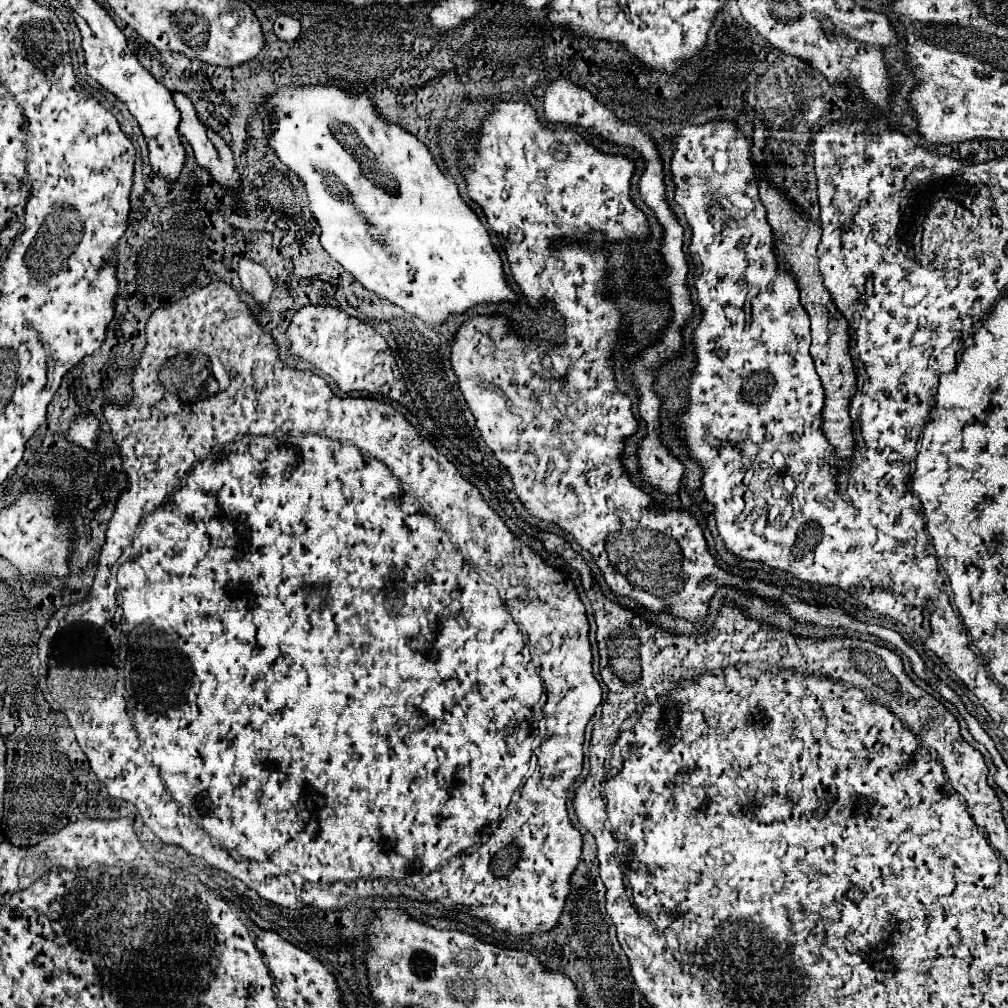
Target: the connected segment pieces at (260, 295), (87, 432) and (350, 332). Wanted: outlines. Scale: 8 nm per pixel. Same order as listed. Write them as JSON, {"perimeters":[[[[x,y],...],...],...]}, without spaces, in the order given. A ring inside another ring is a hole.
{"perimeters":[[[[241,260],[239,262],[239,278],[243,292],[249,294],[261,308],[267,308],[267,302],[273,296],[273,280],[269,272],[251,260]]],[[[85,416],[85,418],[77,418],[73,422],[73,428],[67,432],[69,440],[73,440],[75,444],[83,446],[83,448],[91,448],[97,442],[97,430],[99,424],[93,416]]],[[[303,306],[299,312],[295,312],[293,322],[287,328],[287,336],[291,342],[291,356],[331,376],[343,393],[378,393],[383,385],[392,385],[400,377],[395,357],[383,336],[375,332],[373,326],[359,322],[337,308]]]]}

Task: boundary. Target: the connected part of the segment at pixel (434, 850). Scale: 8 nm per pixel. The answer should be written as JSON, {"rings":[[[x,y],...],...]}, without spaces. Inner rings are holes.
{"rings":[[[211,282],[211,284],[209,284],[209,286],[205,286],[205,288],[199,288],[199,290],[195,290],[195,292],[193,292],[193,294],[191,294],[191,296],[187,296],[187,298],[185,298],[185,300],[179,300],[179,302],[175,302],[175,304],[171,304],[171,306],[169,306],[169,308],[159,308],[159,310],[155,310],[155,312],[153,312],[153,314],[151,314],[151,316],[149,316],[149,320],[147,320],[147,326],[145,326],[145,336],[147,336],[147,344],[145,344],[145,348],[143,348],[143,354],[141,354],[141,360],[139,360],[139,364],[137,364],[137,366],[135,366],[135,374],[133,374],[133,380],[131,380],[131,388],[133,388],[133,398],[131,398],[131,400],[129,400],[129,402],[125,402],[125,404],[115,404],[115,402],[109,402],[109,404],[105,404],[105,408],[103,408],[103,416],[105,416],[105,420],[107,420],[107,424],[109,424],[109,428],[111,428],[111,434],[115,434],[115,442],[117,442],[117,446],[119,446],[119,456],[121,456],[121,460],[123,460],[123,472],[125,472],[125,474],[127,474],[127,478],[129,478],[129,486],[127,486],[127,490],[125,490],[125,492],[121,492],[121,496],[119,496],[119,498],[117,498],[117,504],[115,504],[115,512],[113,512],[113,518],[111,518],[111,520],[109,520],[109,524],[107,524],[107,532],[105,532],[105,536],[133,536],[133,540],[131,540],[131,546],[128,546],[128,547],[127,547],[127,548],[125,548],[125,550],[123,550],[123,552],[121,552],[121,556],[117,556],[117,560],[113,560],[113,561],[117,561],[117,562],[116,562],[116,563],[115,563],[115,564],[113,564],[113,565],[112,565],[112,566],[111,566],[111,565],[109,565],[109,572],[110,572],[110,576],[109,576],[109,584],[105,584],[105,582],[107,582],[107,578],[101,578],[101,580],[103,580],[103,582],[101,582],[101,580],[99,580],[99,572],[97,572],[97,576],[95,576],[95,580],[93,580],[93,584],[91,584],[91,590],[89,590],[89,594],[87,594],[87,598],[85,598],[85,600],[83,600],[83,602],[77,602],[77,604],[69,604],[69,606],[61,606],[61,608],[59,608],[59,610],[57,610],[57,612],[55,612],[55,614],[53,614],[53,616],[51,616],[51,620],[49,620],[49,624],[47,624],[47,628],[45,628],[45,630],[43,630],[43,632],[41,632],[41,638],[39,638],[39,644],[37,644],[37,650],[39,650],[39,660],[41,660],[41,666],[39,666],[39,688],[41,688],[41,692],[43,692],[43,696],[45,696],[45,700],[47,700],[47,702],[49,702],[49,704],[51,704],[51,706],[55,706],[55,708],[57,708],[57,710],[67,710],[67,718],[69,718],[69,724],[71,724],[71,728],[73,728],[73,730],[75,730],[75,736],[77,736],[77,742],[79,742],[79,746],[81,746],[81,748],[83,748],[83,752],[85,752],[85,756],[87,756],[87,760],[89,760],[89,764],[91,764],[91,770],[93,770],[93,772],[95,772],[95,774],[97,774],[97,778],[99,778],[99,780],[101,780],[101,782],[103,782],[103,784],[105,784],[105,788],[107,788],[107,792],[109,792],[109,794],[111,794],[111,796],[113,796],[113,798],[121,798],[121,800],[127,800],[127,802],[131,802],[131,804],[135,804],[135,806],[137,806],[137,810],[139,810],[139,812],[141,812],[141,816],[143,816],[143,822],[145,822],[145,826],[149,826],[149,828],[151,828],[151,830],[153,830],[153,832],[155,832],[155,834],[157,834],[157,836],[159,836],[159,838],[161,838],[161,840],[163,840],[163,842],[165,842],[165,844],[177,844],[177,846],[181,846],[181,848],[183,848],[183,850],[187,850],[187,852],[191,852],[191,854],[195,854],[195,856],[199,856],[199,858],[203,858],[203,860],[205,860],[205,862],[207,862],[207,864],[209,864],[209,866],[215,866],[215,868],[219,868],[219,870],[225,870],[225,872],[227,872],[227,874],[231,874],[231,876],[233,876],[233,878],[239,878],[239,880],[241,880],[241,882],[245,882],[245,884],[247,884],[247,886],[249,886],[249,888],[253,888],[253,886],[257,886],[257,890],[255,890],[255,892],[257,892],[257,894],[259,894],[259,896],[261,896],[261,898],[265,898],[265,900],[269,900],[269,902],[273,902],[273,904],[279,904],[279,906],[285,906],[285,908],[293,908],[293,910],[299,910],[299,908],[305,908],[305,906],[311,906],[311,908],[315,908],[315,910],[343,910],[343,908],[347,908],[347,906],[349,906],[349,904],[351,904],[351,902],[355,902],[355,900],[361,900],[361,896],[363,896],[363,898],[369,898],[369,896],[393,896],[393,898],[385,898],[385,900],[395,900],[395,898],[405,898],[405,896],[409,896],[409,898],[415,898],[415,900],[421,900],[421,902],[425,902],[425,904],[429,904],[429,906],[433,906],[433,904],[435,904],[435,902],[437,902],[437,910],[443,910],[443,912],[445,912],[445,910],[451,910],[451,908],[461,908],[461,910],[467,910],[467,912],[469,912],[469,914],[471,914],[471,916],[473,916],[473,918],[477,918],[477,920],[483,920],[483,922],[487,922],[487,924],[489,924],[489,926],[491,926],[491,928],[493,928],[493,930],[499,930],[499,932],[505,932],[505,934],[515,934],[515,936],[539,936],[539,934],[545,934],[545,932],[551,932],[551,930],[553,930],[553,928],[557,928],[557,924],[559,924],[559,918],[561,918],[561,914],[563,914],[563,912],[565,912],[565,902],[567,902],[567,896],[569,896],[569,894],[571,894],[571,876],[573,876],[573,872],[575,872],[575,868],[577,868],[577,864],[579,864],[579,862],[581,862],[581,848],[583,848],[583,838],[581,838],[581,834],[579,834],[579,830],[575,830],[575,828],[573,828],[573,826],[571,826],[571,822],[569,822],[569,816],[567,816],[567,792],[569,792],[569,788],[571,788],[571,786],[573,786],[573,784],[575,784],[575,782],[577,782],[577,778],[579,778],[579,776],[581,776],[581,772],[583,772],[583,738],[585,738],[585,726],[587,726],[587,724],[589,724],[589,720],[591,720],[591,716],[593,716],[593,714],[595,714],[595,708],[597,708],[597,706],[599,706],[599,704],[601,704],[601,686],[599,686],[599,684],[597,684],[597,680],[595,680],[595,676],[593,676],[593,656],[591,656],[591,648],[589,648],[589,638],[587,638],[587,634],[589,634],[589,624],[587,624],[587,616],[585,616],[585,606],[583,606],[583,604],[581,604],[581,600],[579,600],[579,596],[577,596],[577,590],[575,590],[575,586],[573,586],[573,582],[571,582],[571,580],[569,580],[569,578],[565,578],[565,576],[563,576],[563,574],[561,574],[561,572],[557,572],[557,570],[555,570],[555,568],[551,568],[551,566],[547,566],[547,564],[546,564],[546,563],[545,563],[545,562],[544,562],[544,560],[543,560],[543,559],[542,559],[542,558],[541,558],[541,557],[540,557],[540,556],[539,556],[539,555],[536,555],[536,553],[535,553],[535,552],[534,552],[534,551],[533,551],[533,550],[532,550],[532,549],[531,549],[531,548],[530,548],[530,547],[528,547],[528,546],[526,546],[526,545],[525,545],[525,544],[523,544],[523,543],[522,543],[522,542],[519,542],[519,540],[517,540],[517,538],[515,538],[515,536],[513,536],[513,532],[511,532],[511,530],[509,530],[509,528],[507,528],[507,526],[505,526],[505,524],[503,524],[503,520],[501,520],[501,518],[499,518],[499,516],[497,516],[497,514],[495,514],[495,512],[493,512],[493,510],[491,510],[491,508],[489,508],[489,506],[487,506],[487,504],[485,504],[485,500],[483,500],[483,498],[481,498],[481,494],[479,494],[479,492],[477,492],[477,488],[473,488],[473,486],[471,486],[471,484],[469,484],[469,482],[467,482],[467,480],[463,480],[463,478],[461,478],[461,474],[459,474],[459,472],[457,472],[457,468],[455,468],[455,466],[453,466],[453,464],[451,464],[451,462],[449,462],[449,460],[447,460],[447,458],[445,458],[445,456],[443,456],[443,454],[439,454],[439,452],[437,452],[437,450],[435,450],[435,446],[433,446],[433,444],[431,444],[431,442],[427,442],[427,440],[423,440],[423,438],[421,438],[421,436],[419,436],[419,434],[417,434],[417,430],[415,430],[415,428],[413,428],[413,426],[411,426],[411,424],[409,424],[409,422],[407,422],[407,420],[405,420],[405,416],[403,416],[403,414],[401,414],[401,412],[397,412],[397,410],[393,410],[393,408],[391,408],[391,406],[389,406],[389,404],[385,404],[385,402],[381,402],[381,400],[375,400],[375,398],[339,398],[339,396],[335,396],[335,394],[333,394],[333,392],[331,392],[331,390],[329,390],[329,386],[327,386],[327,382],[325,382],[325,380],[323,380],[323,378],[321,378],[321,376],[317,376],[317,374],[313,374],[313,372],[309,372],[309,370],[295,370],[295,368],[289,368],[289,366],[287,366],[287,364],[283,364],[283,362],[281,362],[281,360],[279,360],[279,356],[277,356],[277,348],[275,348],[275,344],[273,344],[273,340],[271,340],[271,336],[269,336],[269,334],[267,334],[267,332],[265,332],[265,330],[263,330],[263,328],[259,328],[259,326],[257,326],[257,322],[255,322],[255,318],[253,318],[253,314],[251,314],[251,312],[249,312],[249,308],[247,308],[247,304],[245,304],[245,302],[243,302],[243,300],[241,300],[241,298],[239,298],[239,296],[237,296],[237,292],[235,292],[235,290],[233,290],[233,288],[231,288],[231,286],[229,286],[229,284],[225,284],[225,282]],[[177,354],[185,354],[185,356],[189,356],[189,358],[201,358],[201,356],[205,356],[205,358],[207,358],[207,360],[209,360],[209,362],[211,362],[211,364],[213,364],[213,370],[211,370],[211,376],[213,376],[213,378],[215,378],[215,382],[217,382],[217,384],[219,384],[219,392],[217,392],[217,394],[213,394],[213,396],[209,396],[209,398],[203,398],[203,400],[199,400],[199,402],[185,402],[185,400],[181,400],[181,398],[179,398],[179,396],[175,396],[175,394],[171,394],[171,392],[167,392],[167,388],[163,388],[163,384],[161,384],[161,380],[159,380],[159,370],[161,370],[161,366],[163,366],[163,364],[165,364],[165,362],[167,362],[167,360],[169,360],[169,358],[173,358],[173,356],[177,356]],[[141,406],[143,406],[143,408],[145,408],[145,410],[147,410],[147,412],[145,412],[145,414],[141,414]],[[279,434],[319,434],[319,436],[279,436]],[[339,440],[351,440],[351,442],[353,442],[353,440],[355,440],[355,442],[357,442],[357,446],[353,446],[353,444],[349,444],[349,442],[339,442]],[[219,444],[225,444],[225,448],[221,448],[221,452],[217,452],[217,456],[209,456],[209,454],[211,454],[211,450],[213,450],[213,448],[215,448],[215,446],[219,446]],[[421,506],[423,506],[423,510],[425,510],[425,512],[427,512],[427,514],[429,514],[429,516],[431,516],[431,518],[433,518],[433,520],[435,520],[435,522],[437,522],[437,524],[439,524],[439,526],[441,526],[441,528],[443,528],[443,530],[445,530],[445,532],[447,532],[447,534],[449,534],[449,536],[445,536],[445,532],[441,532],[441,528],[437,528],[437,524],[433,524],[433,520],[429,520],[429,516],[425,516],[425,512],[421,512]],[[511,576],[515,576],[515,578],[517,578],[517,586],[511,586],[511,582],[509,582],[509,578],[511,578]],[[119,603],[120,603],[120,606],[119,606],[119,607],[120,607],[120,608],[122,608],[122,611],[123,611],[123,614],[121,614],[121,618],[119,618],[119,622],[117,622],[117,624],[115,624],[115,622],[109,622],[109,616],[113,616],[113,612],[117,612],[117,604],[119,604]],[[123,620],[124,620],[124,623],[125,623],[125,624],[124,624],[124,625],[125,625],[125,632],[137,632],[137,638],[135,638],[135,636],[123,636]],[[65,672],[79,672],[79,680],[75,680],[75,678],[69,678],[69,674],[65,674]],[[415,872],[431,872],[431,876],[425,876],[425,880],[421,880],[421,884],[415,884],[415,886],[413,886],[413,888],[411,888],[411,886],[409,886],[409,892],[405,892],[405,886],[402,886],[402,885],[399,885],[399,884],[398,884],[398,883],[396,883],[396,882],[395,882],[395,881],[393,881],[393,880],[397,880],[397,878],[405,878],[405,876],[409,876],[409,874],[415,874]],[[359,878],[369,878],[369,880],[375,880],[375,878],[377,878],[377,880],[380,880],[380,881],[379,881],[379,886],[375,886],[375,884],[367,884],[367,880],[359,880]]]}

